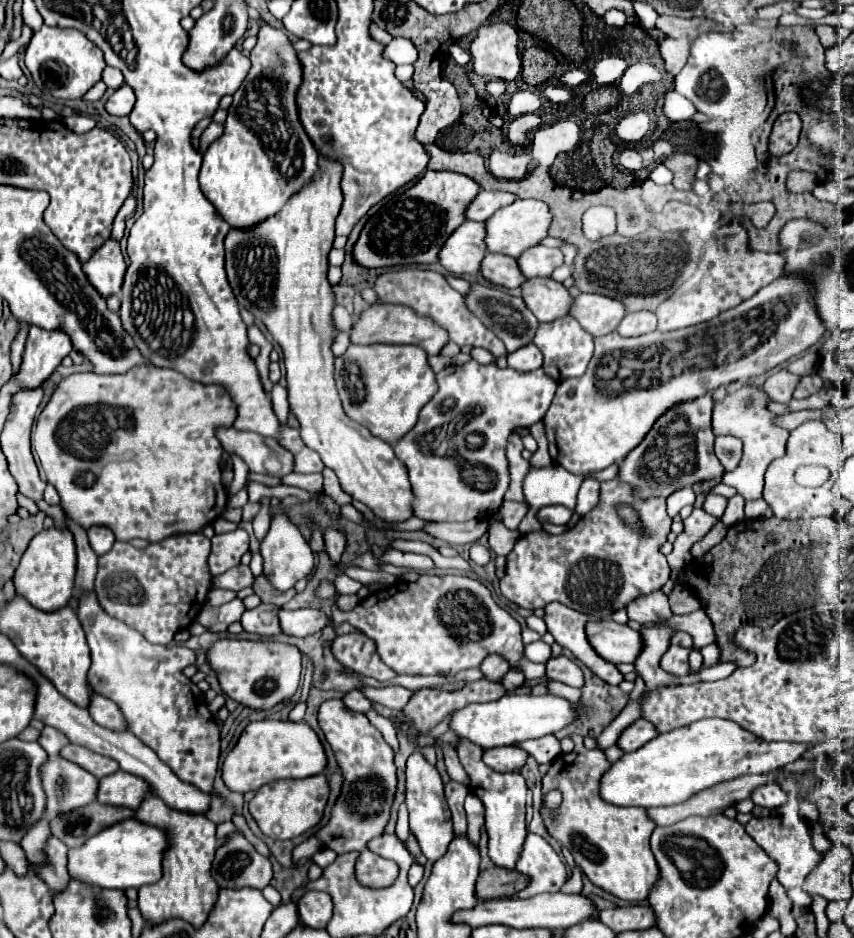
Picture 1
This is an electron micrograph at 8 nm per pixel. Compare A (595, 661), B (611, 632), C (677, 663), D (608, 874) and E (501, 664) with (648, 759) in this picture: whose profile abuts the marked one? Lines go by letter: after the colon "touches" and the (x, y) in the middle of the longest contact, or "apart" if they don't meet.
A: apart
B: apart
C: apart
D: touches (612, 803)
E: apart

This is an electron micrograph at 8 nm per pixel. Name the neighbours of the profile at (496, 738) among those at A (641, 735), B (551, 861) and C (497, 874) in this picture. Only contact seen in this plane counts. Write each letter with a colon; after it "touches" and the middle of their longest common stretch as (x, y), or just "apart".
A: apart
B: apart
C: apart

